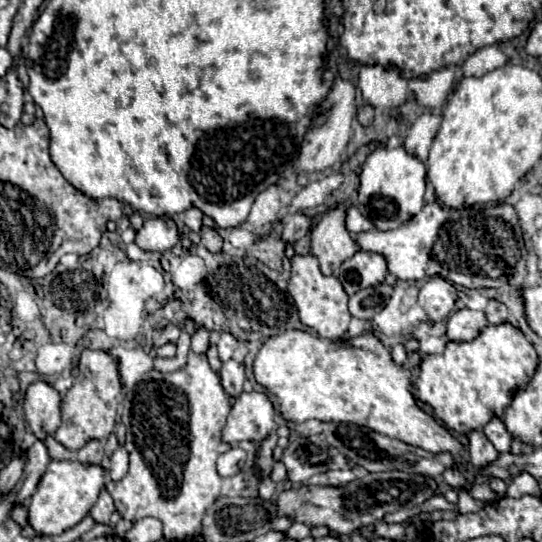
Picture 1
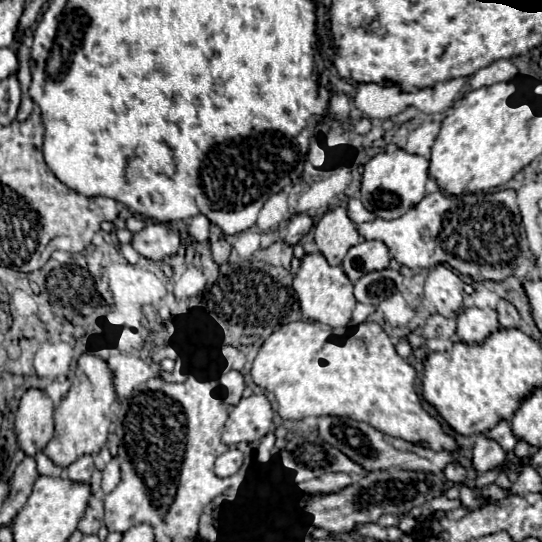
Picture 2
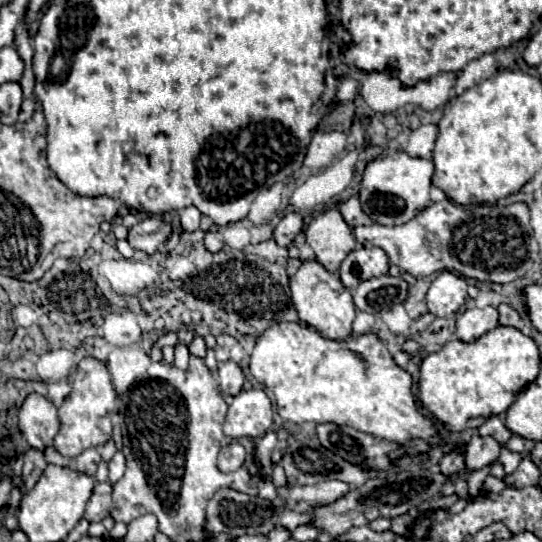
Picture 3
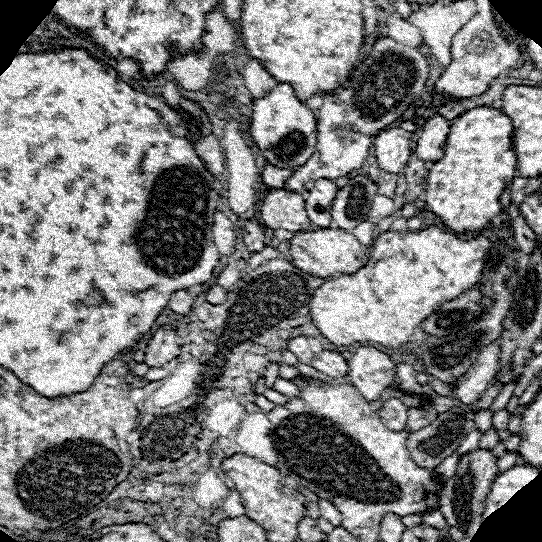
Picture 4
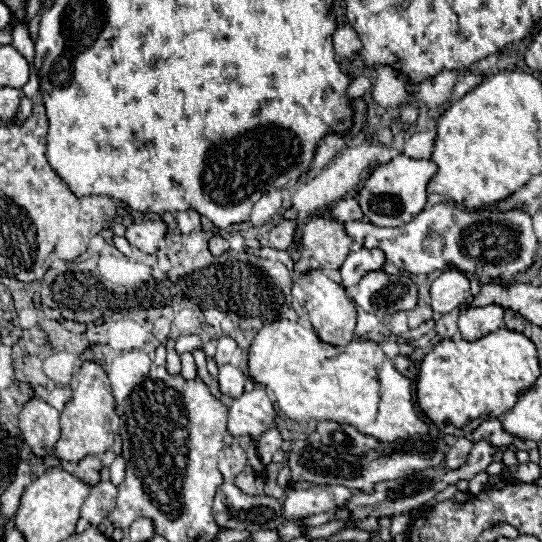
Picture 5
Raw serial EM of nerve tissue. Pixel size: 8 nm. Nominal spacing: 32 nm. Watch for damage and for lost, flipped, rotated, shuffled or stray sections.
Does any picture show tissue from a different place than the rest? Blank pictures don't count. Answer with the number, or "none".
none

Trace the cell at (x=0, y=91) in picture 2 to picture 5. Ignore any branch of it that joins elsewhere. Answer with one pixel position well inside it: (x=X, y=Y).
(x=4, y=104)

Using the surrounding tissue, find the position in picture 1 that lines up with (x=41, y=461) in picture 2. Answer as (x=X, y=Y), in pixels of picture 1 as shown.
(x=53, y=446)

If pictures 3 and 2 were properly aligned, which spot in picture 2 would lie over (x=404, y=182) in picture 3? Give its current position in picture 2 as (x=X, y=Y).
(x=401, y=179)

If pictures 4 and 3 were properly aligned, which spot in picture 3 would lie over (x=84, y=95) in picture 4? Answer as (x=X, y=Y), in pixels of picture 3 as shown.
(x=291, y=18)

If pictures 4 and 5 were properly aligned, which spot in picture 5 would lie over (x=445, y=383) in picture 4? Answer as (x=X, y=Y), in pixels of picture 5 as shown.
(x=288, y=477)

